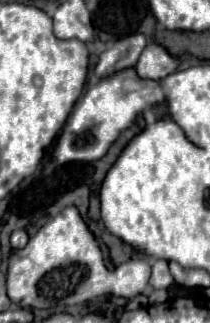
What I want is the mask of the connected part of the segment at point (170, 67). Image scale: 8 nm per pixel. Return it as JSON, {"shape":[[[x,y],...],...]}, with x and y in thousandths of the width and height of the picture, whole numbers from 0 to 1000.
{"shape":[[[710,130],[652,192],[652,229],[671,241],[786,241],[795,229],[833,223],[843,204],[862,198],[862,186],[843,173],[814,173],[805,155],[748,130]]]}

